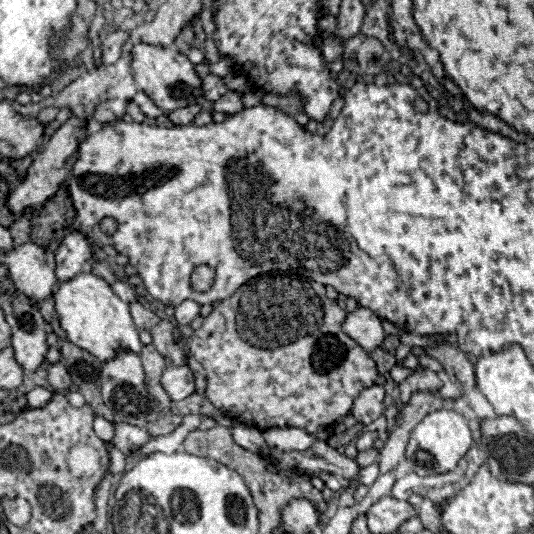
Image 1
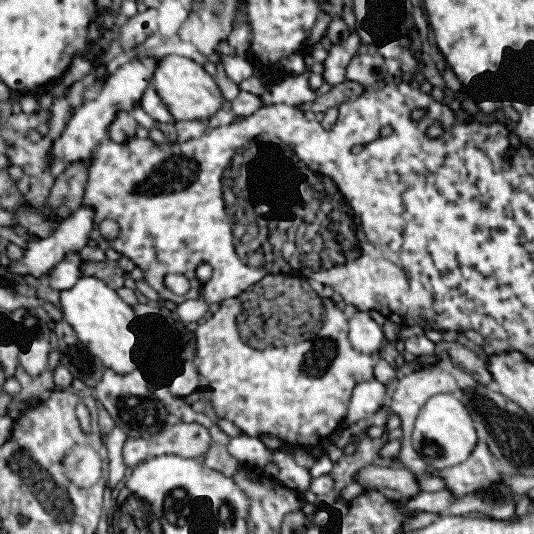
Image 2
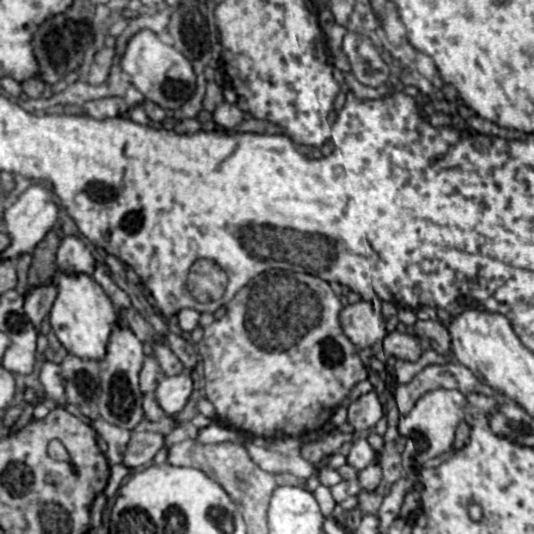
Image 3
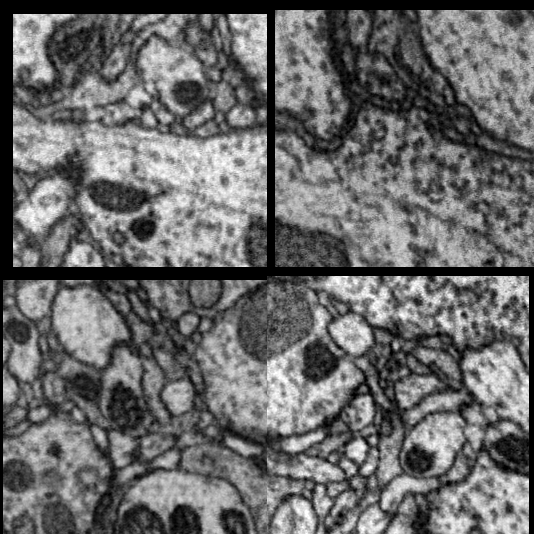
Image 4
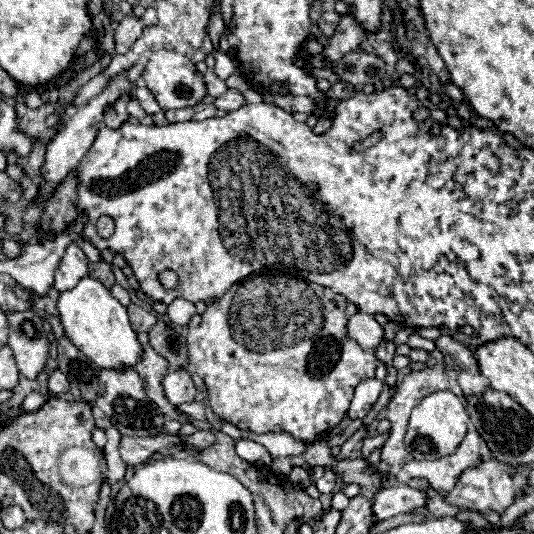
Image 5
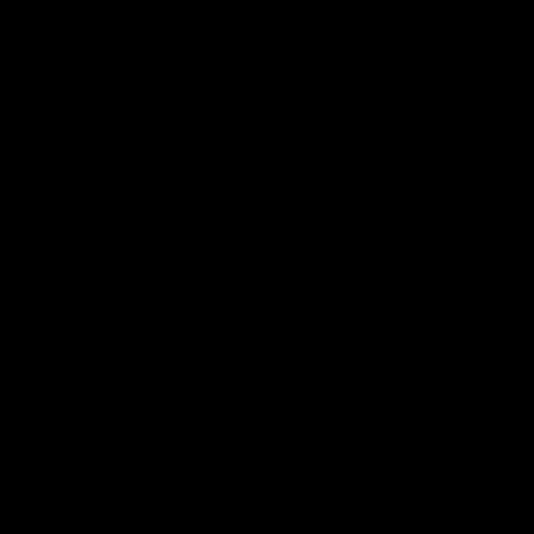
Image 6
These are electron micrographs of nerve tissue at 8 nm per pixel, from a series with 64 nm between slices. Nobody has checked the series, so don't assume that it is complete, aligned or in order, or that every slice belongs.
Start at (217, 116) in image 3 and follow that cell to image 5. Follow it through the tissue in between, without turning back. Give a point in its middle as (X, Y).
(231, 100)

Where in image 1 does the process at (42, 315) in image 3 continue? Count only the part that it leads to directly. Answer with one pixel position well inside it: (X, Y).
(33, 269)

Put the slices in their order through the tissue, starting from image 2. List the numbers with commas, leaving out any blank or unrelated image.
2, 5, 1, 4, 3

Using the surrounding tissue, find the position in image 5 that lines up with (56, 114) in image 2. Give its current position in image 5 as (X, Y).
(62, 115)

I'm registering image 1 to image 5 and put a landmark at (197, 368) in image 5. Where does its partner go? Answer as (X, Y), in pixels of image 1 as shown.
(202, 364)

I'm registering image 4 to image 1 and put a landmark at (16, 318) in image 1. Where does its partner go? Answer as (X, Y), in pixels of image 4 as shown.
(14, 332)

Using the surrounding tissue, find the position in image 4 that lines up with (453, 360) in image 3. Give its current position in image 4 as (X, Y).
(456, 383)

